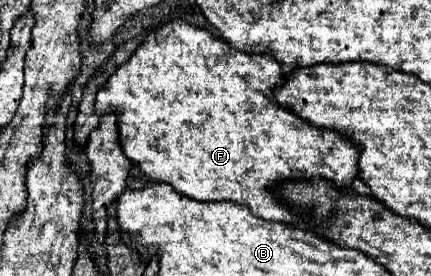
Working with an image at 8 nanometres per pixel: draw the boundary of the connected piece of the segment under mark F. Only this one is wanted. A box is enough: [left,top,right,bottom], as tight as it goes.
[94,18,358,222]

